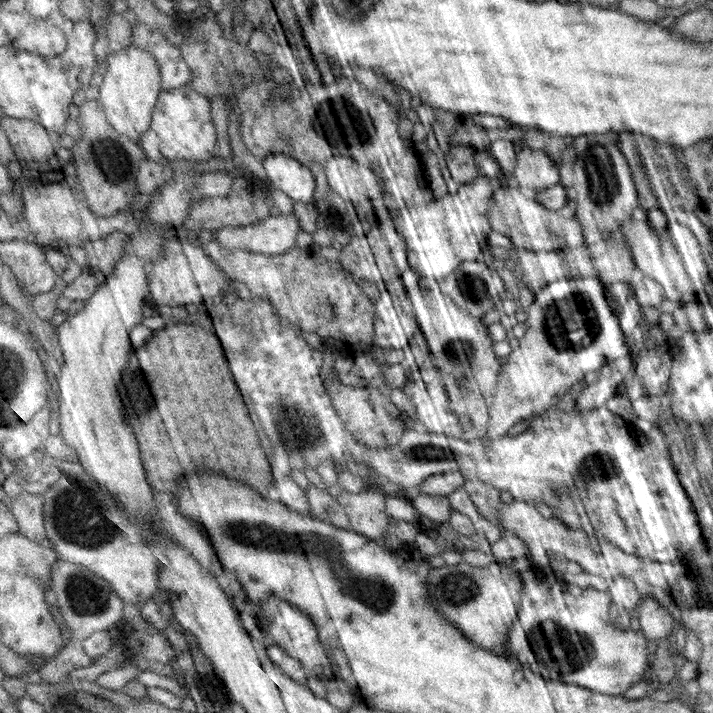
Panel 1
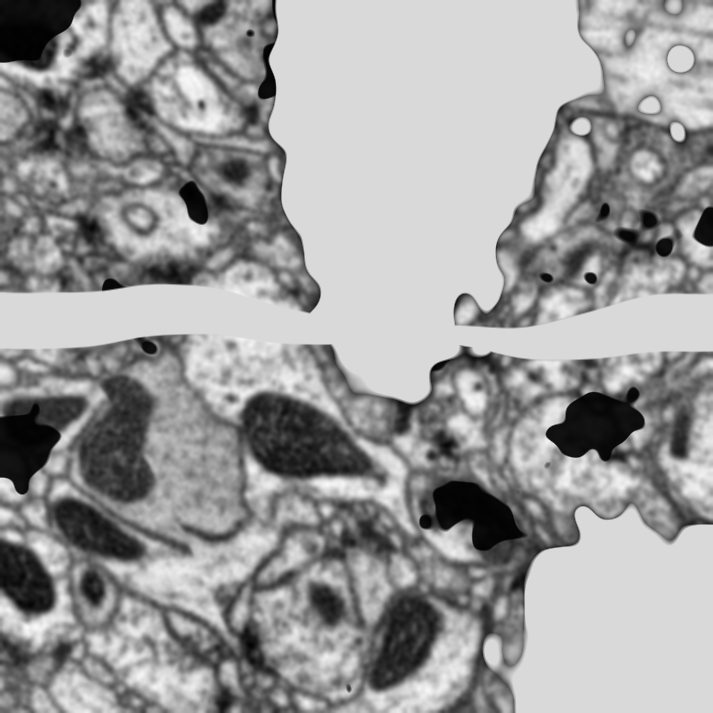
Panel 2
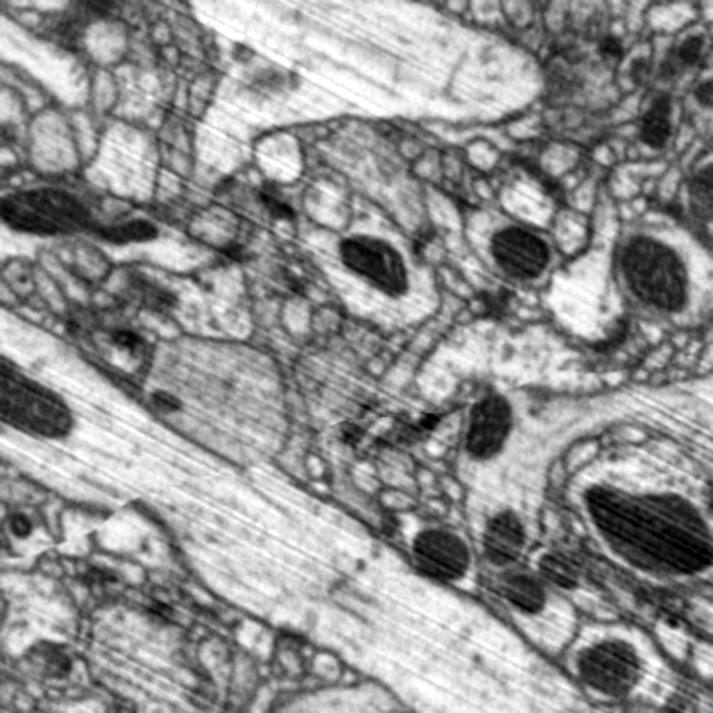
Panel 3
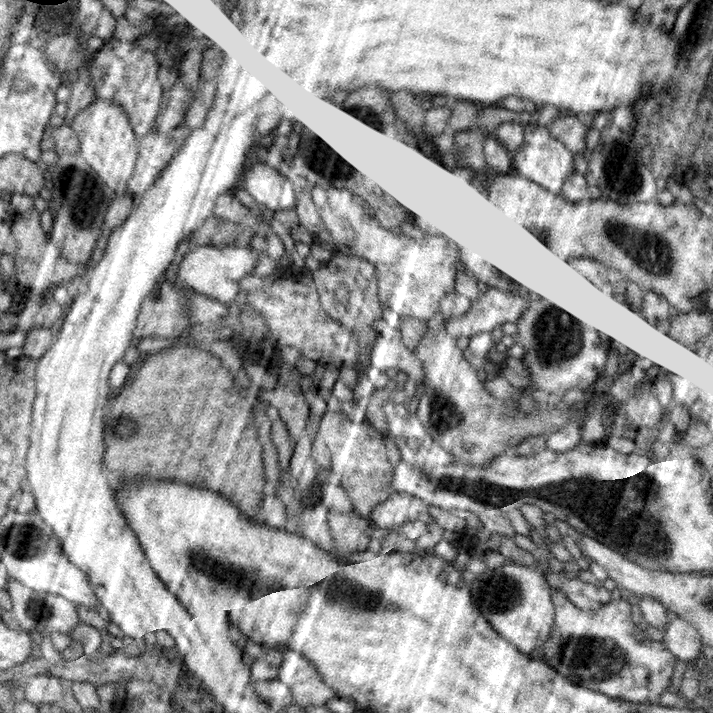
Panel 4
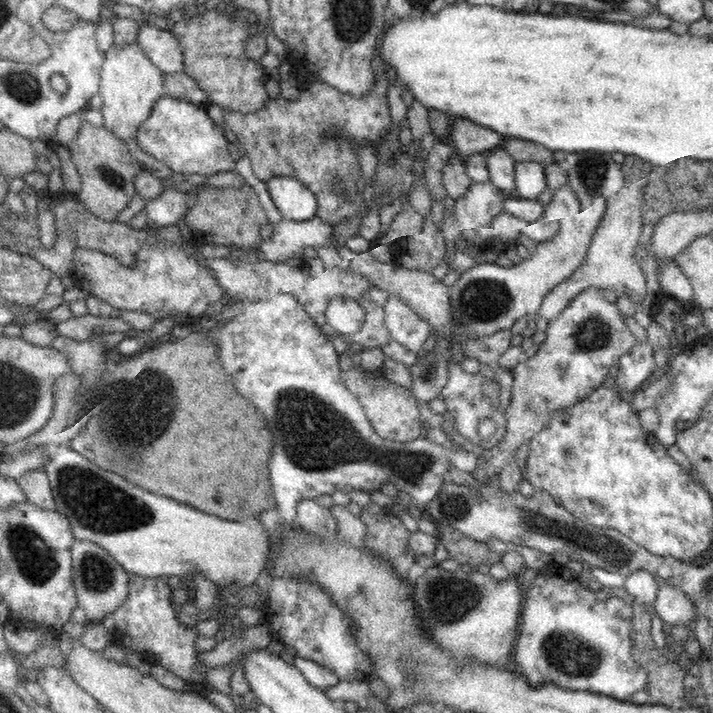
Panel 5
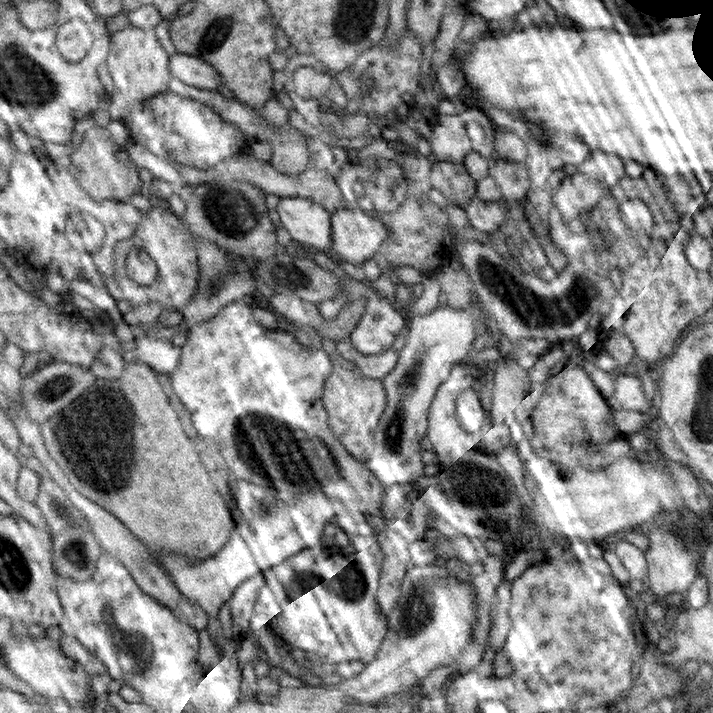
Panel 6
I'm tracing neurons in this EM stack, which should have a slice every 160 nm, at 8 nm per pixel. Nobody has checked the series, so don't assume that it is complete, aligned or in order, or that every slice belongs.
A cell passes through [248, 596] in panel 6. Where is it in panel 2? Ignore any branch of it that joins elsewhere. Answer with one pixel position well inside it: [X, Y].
[301, 546]

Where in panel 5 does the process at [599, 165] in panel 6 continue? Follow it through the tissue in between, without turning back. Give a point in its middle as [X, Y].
[595, 179]

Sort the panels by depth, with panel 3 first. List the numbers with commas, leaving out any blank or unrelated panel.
3, 4, 1, 5, 2, 6

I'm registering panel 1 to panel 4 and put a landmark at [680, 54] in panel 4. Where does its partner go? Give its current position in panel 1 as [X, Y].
[662, 73]

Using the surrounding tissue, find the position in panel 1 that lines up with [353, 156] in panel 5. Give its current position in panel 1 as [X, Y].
[358, 141]

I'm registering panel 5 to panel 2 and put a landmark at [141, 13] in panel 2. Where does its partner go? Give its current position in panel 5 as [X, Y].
[135, 46]

